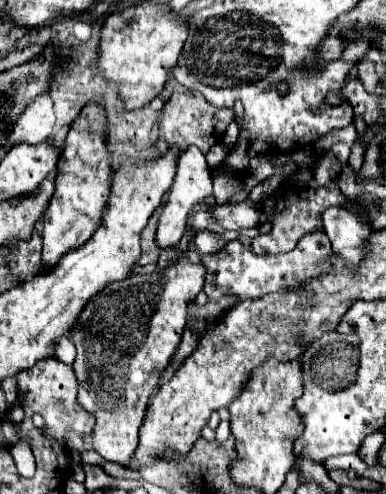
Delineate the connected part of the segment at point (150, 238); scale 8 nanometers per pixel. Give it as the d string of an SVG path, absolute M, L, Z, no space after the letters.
M163 204L153 212L153 216L149 218L149 224L145 226L143 234L141 234L141 258L139 258L139 264L145 266L145 264L157 264L159 256L161 256L161 248L155 244L155 232L157 232L157 222L159 222L159 214L161 214L161 208Z

